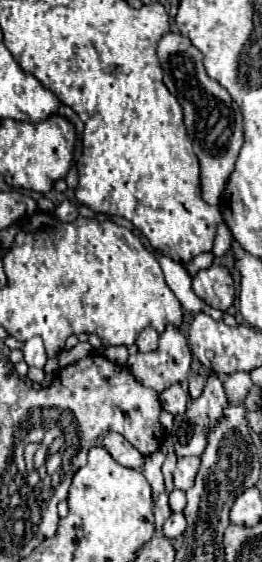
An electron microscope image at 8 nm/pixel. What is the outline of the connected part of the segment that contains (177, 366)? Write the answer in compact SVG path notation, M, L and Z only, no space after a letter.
M168 325L160 335L160 345L152 353L137 352L130 355L128 369L138 377L138 381L156 391L166 389L172 383L180 383L190 371L190 349L186 337L178 327Z

